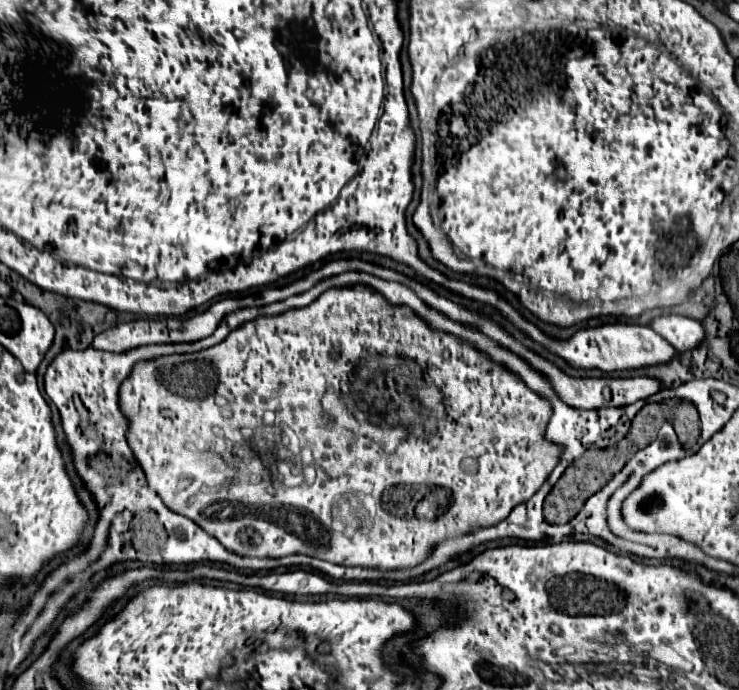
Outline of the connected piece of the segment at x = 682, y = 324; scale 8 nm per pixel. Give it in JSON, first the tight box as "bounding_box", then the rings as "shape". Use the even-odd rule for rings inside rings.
{"bounding_box":[650,313,706,351],"shape":[[[666,313],[656,317],[650,327],[678,351],[686,351],[686,347],[700,345],[702,337],[706,335],[700,321],[676,313]]]}

